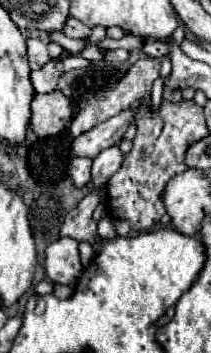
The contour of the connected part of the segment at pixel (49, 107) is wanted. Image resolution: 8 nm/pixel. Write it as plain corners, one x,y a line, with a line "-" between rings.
60,90
48,94
36,94
32,98
30,126
38,138
56,136
62,132
74,114
74,102

